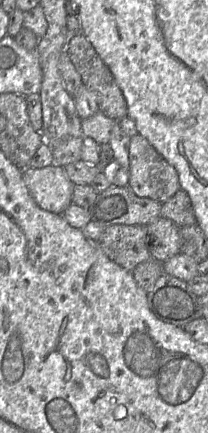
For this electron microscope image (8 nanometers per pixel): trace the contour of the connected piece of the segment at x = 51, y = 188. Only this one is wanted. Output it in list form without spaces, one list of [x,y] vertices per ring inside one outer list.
[[[53,163],[43,168],[27,167],[22,170],[24,182],[37,205],[63,215],[73,202],[74,189],[65,168]]]

